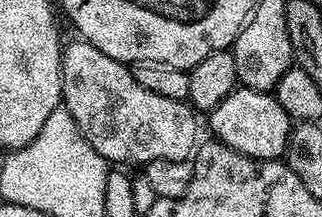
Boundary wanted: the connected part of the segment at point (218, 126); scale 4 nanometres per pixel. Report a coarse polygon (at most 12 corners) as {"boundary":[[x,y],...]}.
{"boundary":[[237,86],[206,120],[255,160],[287,153],[292,117],[272,92]]}

